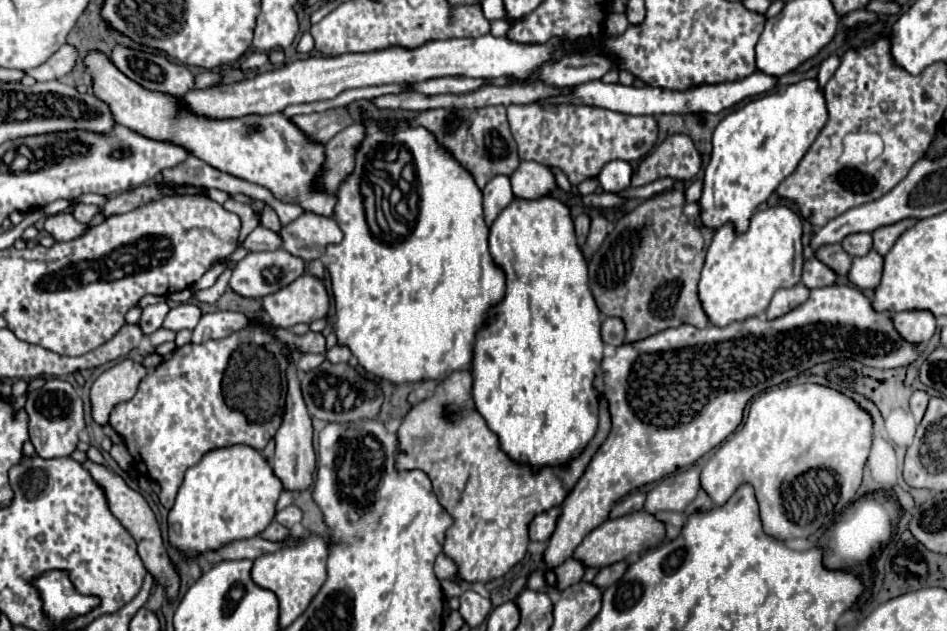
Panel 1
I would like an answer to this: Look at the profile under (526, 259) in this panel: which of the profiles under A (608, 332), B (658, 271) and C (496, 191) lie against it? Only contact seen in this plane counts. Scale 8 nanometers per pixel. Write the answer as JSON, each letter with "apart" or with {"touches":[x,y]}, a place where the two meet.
{"A":{"touches":[600,333]},"B":{"touches":[591,290]},"C":{"touches":[501,212]}}

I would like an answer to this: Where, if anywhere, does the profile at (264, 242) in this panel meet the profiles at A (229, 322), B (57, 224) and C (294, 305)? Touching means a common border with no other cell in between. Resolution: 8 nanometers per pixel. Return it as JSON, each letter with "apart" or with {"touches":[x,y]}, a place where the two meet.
{"A":"apart","B":"apart","C":"apart"}

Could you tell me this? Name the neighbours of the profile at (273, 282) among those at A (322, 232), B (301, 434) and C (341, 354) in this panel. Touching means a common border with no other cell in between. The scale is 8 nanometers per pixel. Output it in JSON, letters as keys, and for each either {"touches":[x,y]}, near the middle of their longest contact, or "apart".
{"A":{"touches":[294,255]},"B":"apart","C":"apart"}

